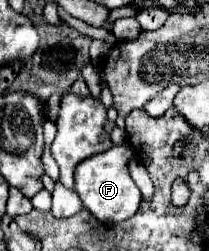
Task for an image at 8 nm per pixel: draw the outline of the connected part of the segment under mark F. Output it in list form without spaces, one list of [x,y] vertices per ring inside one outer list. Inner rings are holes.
[[[113,146],[105,154],[97,154],[93,158],[87,158],[85,162],[79,162],[75,168],[75,192],[79,194],[83,206],[103,224],[129,220],[139,210],[143,196],[127,170],[127,162],[131,156],[131,146]]]

